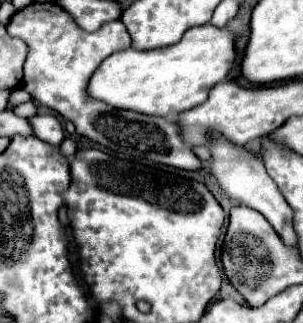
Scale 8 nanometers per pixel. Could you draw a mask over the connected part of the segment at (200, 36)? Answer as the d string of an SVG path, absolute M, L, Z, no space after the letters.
M208 23L204 27L188 29L184 37L176 45L170 45L170 47L162 47L154 51L138 51L134 47L128 47L124 51L112 53L94 71L94 75L88 81L86 91L92 99L108 103L110 107L116 107L116 109L128 109L128 111L136 111L144 115L168 117L168 115L182 113L182 111L188 111L204 103L210 87L216 85L218 81L224 81L224 77L228 75L232 67L232 61L234 61L234 37L226 29L218 29Z

